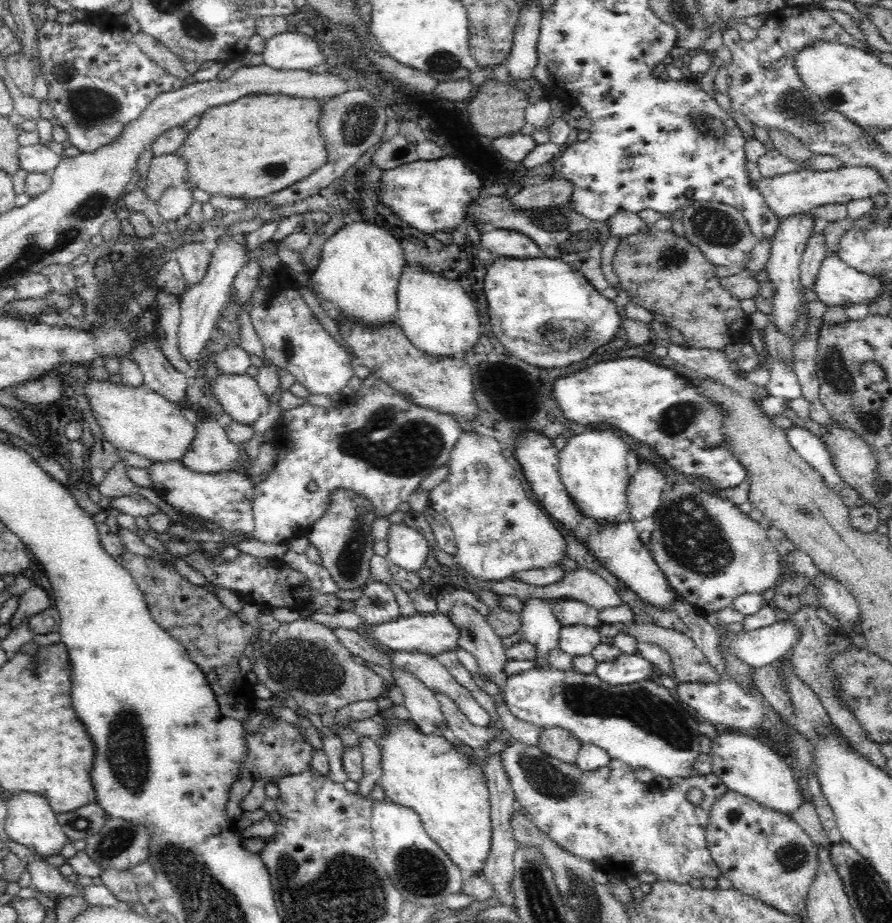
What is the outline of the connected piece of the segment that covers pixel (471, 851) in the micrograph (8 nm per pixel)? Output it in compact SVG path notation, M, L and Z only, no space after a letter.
M382 720L385 732L381 739L382 776L377 783L384 789L385 798L400 806L410 807L420 815L426 832L446 852L464 876L474 876L484 868L492 846L492 819L489 790L484 781L484 766L476 757L472 760L459 752L449 736L424 734L415 724L399 720Z

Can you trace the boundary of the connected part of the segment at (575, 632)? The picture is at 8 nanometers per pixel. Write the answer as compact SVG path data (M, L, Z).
M586 625L562 627L560 650L570 657L590 655L601 644L600 630Z

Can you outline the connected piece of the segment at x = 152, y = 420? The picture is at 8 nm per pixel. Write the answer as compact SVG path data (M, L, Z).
M86 380L82 395L90 401L91 410L106 441L124 451L140 454L152 461L181 460L194 442L194 424L182 416L181 408L146 385L126 386L108 380Z

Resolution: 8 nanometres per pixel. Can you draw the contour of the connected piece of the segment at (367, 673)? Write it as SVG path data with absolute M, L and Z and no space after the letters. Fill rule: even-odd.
M311 619L282 623L266 644L256 649L252 671L271 692L286 691L298 706L313 714L334 714L358 700L383 699L388 683L366 665L354 662L354 655L340 643L334 630Z

